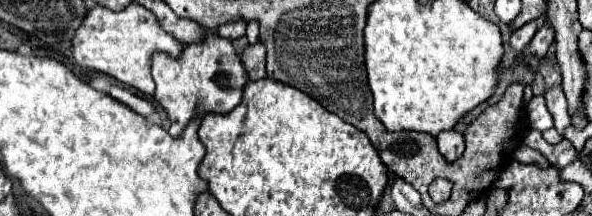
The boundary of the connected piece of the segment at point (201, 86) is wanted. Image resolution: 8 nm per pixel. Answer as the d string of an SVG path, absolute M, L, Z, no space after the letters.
M214 31L206 33L206 39L198 45L186 45L180 59L172 59L164 53L152 57L152 77L156 81L154 99L164 107L170 119L170 135L180 137L186 125L200 113L230 113L242 101L242 89L248 83L248 73L236 55L228 39L218 37Z

